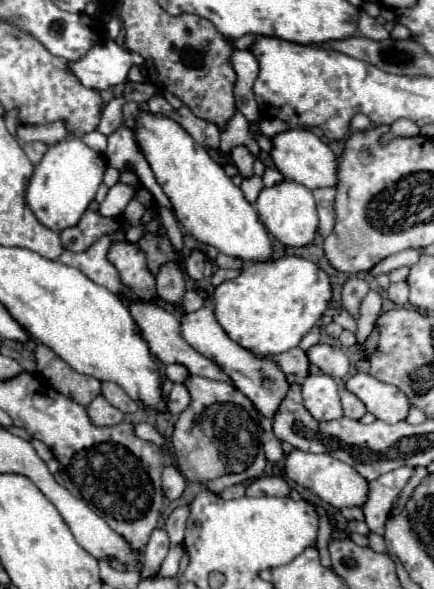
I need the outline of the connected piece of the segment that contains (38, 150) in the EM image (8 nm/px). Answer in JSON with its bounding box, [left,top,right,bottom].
[22,141,48,165]

